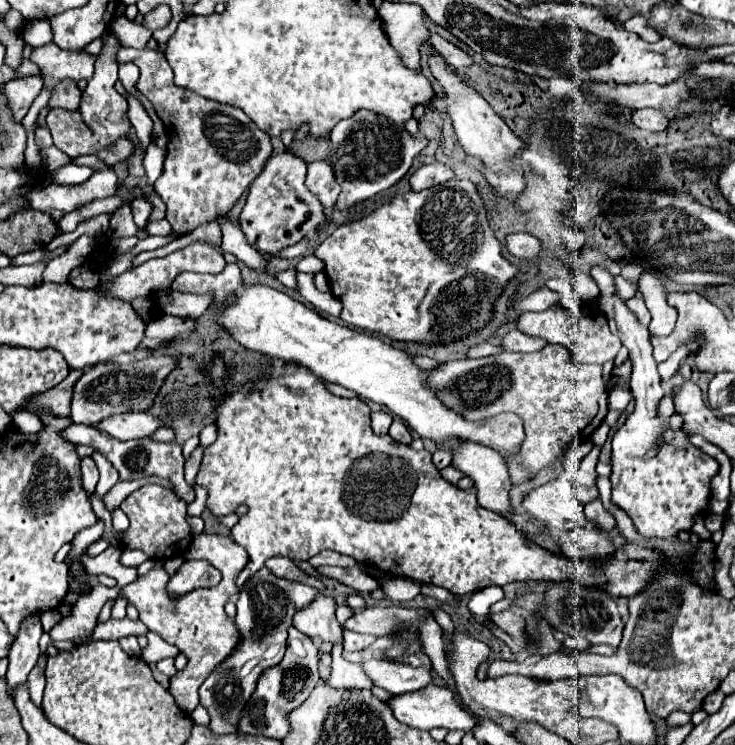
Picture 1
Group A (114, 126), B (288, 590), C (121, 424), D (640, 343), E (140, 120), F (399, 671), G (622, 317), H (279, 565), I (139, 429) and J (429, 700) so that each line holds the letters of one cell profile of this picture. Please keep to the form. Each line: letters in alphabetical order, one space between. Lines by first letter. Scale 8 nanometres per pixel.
A
B
C I
D G
E
F
H
J

